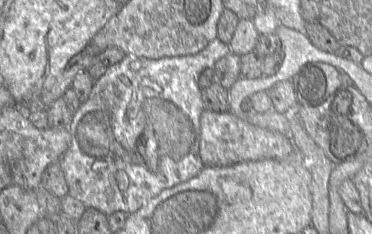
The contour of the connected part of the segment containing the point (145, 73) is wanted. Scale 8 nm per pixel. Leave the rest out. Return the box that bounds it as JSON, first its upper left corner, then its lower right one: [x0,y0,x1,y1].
[60,38,230,216]

